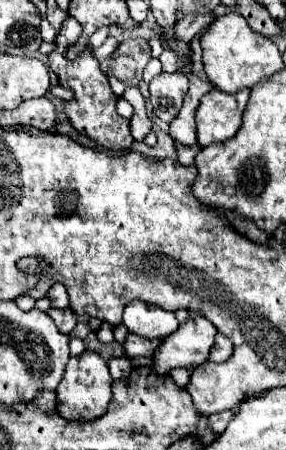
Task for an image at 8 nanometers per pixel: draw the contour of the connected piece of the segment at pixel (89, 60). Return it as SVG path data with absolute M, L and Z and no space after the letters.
M72 20L64 22L64 26L58 30L58 34L54 38L54 44L56 44L56 50L52 54L48 54L48 64L50 64L50 70L58 76L60 86L74 92L72 100L62 102L62 112L68 116L72 128L78 134L86 134L88 138L92 138L94 142L98 142L100 146L104 146L108 150L116 150L116 152L128 150L134 142L134 138L130 136L130 130L128 130L130 122L126 118L118 116L118 112L116 112L118 96L112 92L112 88L108 84L108 76L102 72L100 62L94 56L94 52L90 48L86 48L72 64L56 64L56 60L62 58L62 52L66 50L66 46L72 44Z

